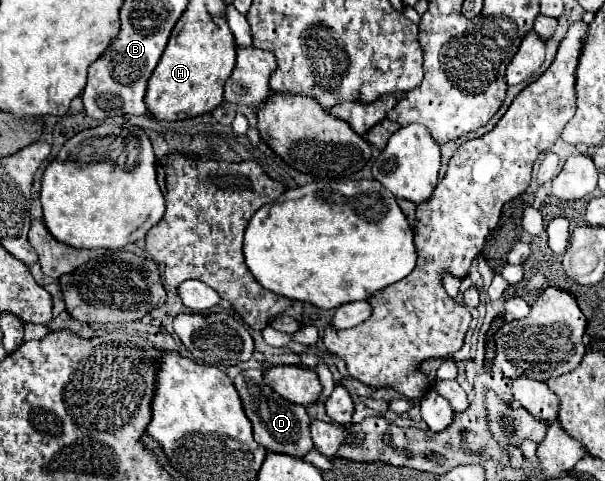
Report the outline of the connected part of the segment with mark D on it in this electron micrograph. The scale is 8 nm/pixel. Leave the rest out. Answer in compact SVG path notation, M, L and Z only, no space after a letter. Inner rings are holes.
M246 370L246 372L240 372L236 378L234 378L234 386L238 390L238 396L242 400L242 406L244 406L244 412L248 416L248 420L252 422L252 428L254 428L254 440L268 448L270 452L280 452L280 454L290 454L290 456L296 456L296 458L302 458L306 452L310 452L314 448L312 444L312 438L310 438L310 432L308 432L308 424L310 424L310 418L304 410L304 406L298 406L298 404L292 404L288 400L284 400L280 394L276 394L272 390L270 384L266 384L264 380L264 372L260 370Z

